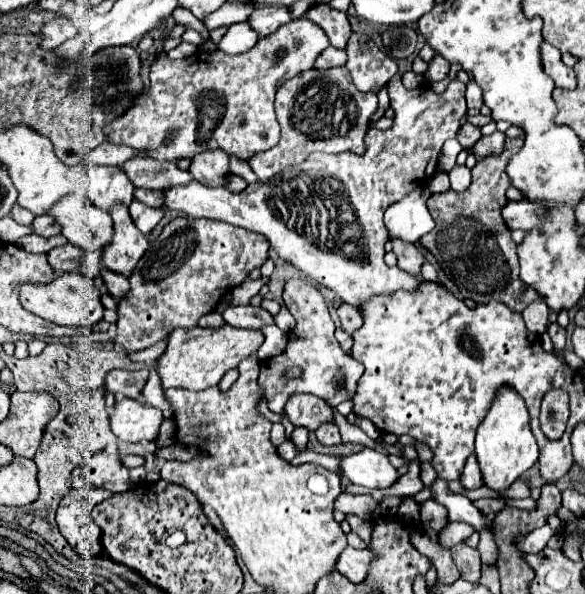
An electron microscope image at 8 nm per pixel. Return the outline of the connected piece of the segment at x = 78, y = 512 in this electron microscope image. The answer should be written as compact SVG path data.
M102 487L70 489L58 505L56 523L62 535L86 559L92 559L102 553L100 527L92 527L90 513L96 503L102 503L110 495L112 491L106 491Z

